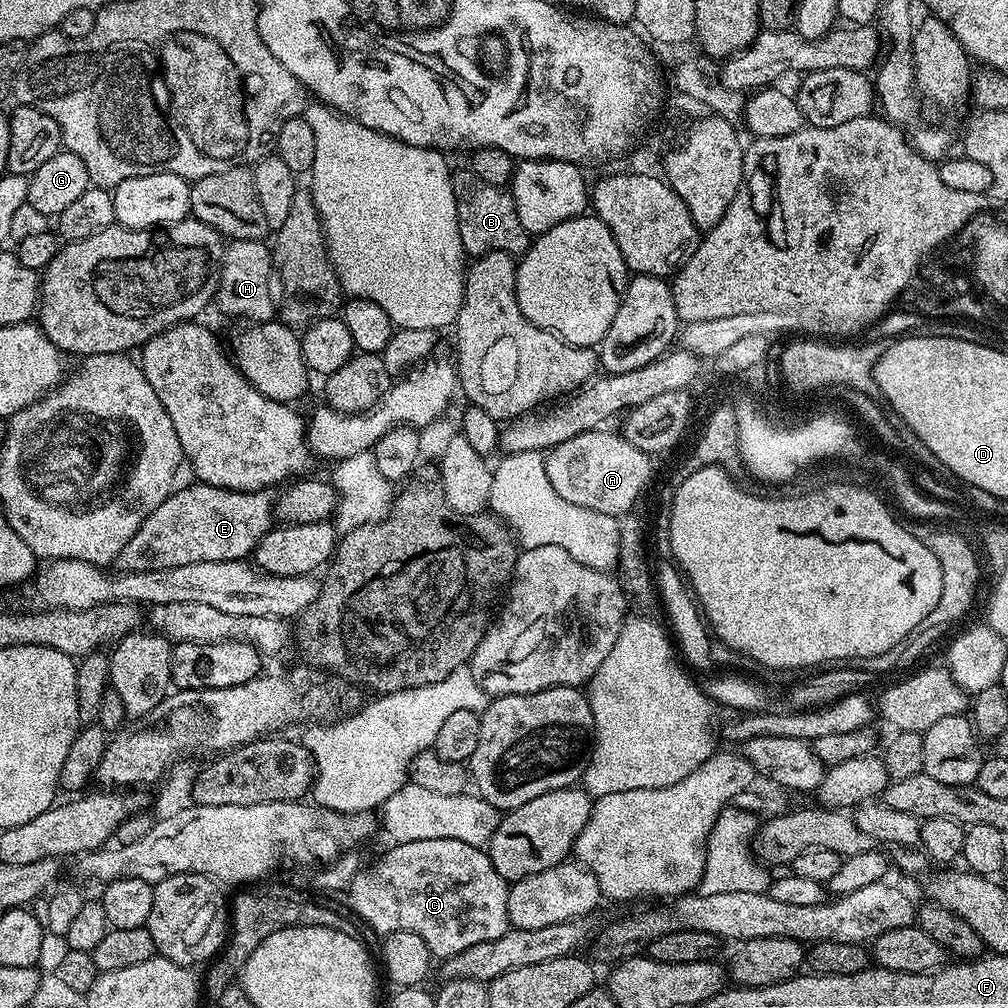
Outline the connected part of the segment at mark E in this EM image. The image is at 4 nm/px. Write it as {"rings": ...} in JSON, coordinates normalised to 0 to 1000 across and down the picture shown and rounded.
{"rings":[[[190,478],[188,484],[176,483],[148,512],[143,513],[141,522],[121,542],[114,563],[121,567],[144,567],[145,565],[169,565],[173,562],[188,562],[188,558],[220,558],[240,556],[253,549],[256,538],[272,523],[272,505],[275,493],[265,484],[254,488],[241,488],[217,484],[207,480]]]}

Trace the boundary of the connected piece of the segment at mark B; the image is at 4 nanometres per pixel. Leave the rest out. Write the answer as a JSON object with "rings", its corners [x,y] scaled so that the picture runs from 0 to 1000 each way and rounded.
{"rings":[[[466,169],[449,170],[448,184],[450,185],[450,204],[454,204],[454,232],[458,232],[458,244],[465,255],[481,254],[487,250],[501,250],[509,256],[520,253],[526,241],[526,232],[514,216],[514,208],[508,199],[507,189],[486,185],[486,181],[478,181],[478,177],[474,177]]]}

